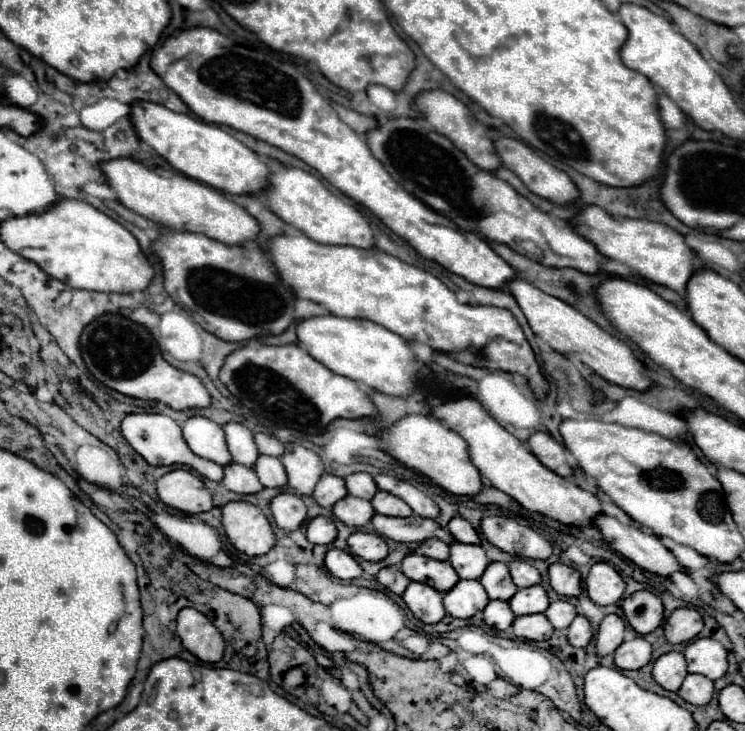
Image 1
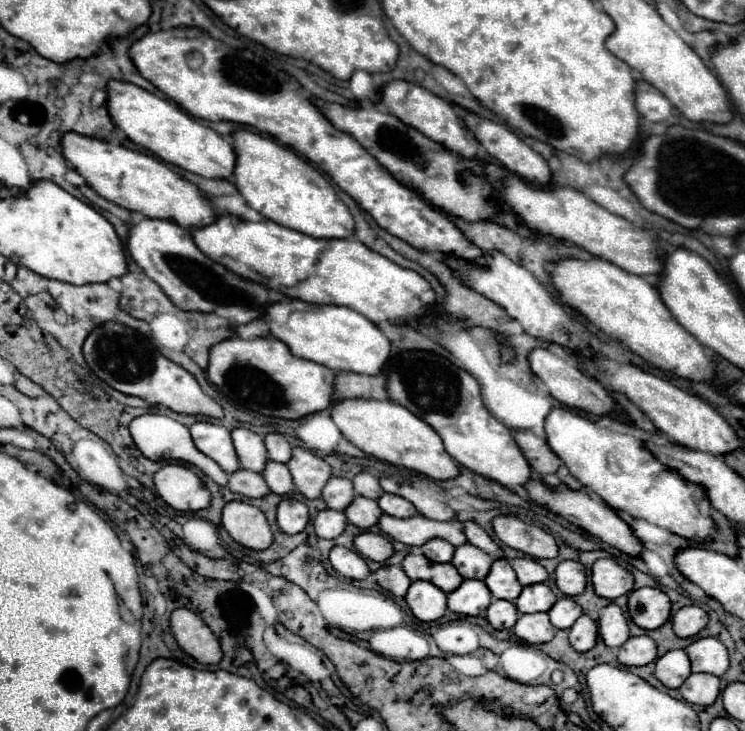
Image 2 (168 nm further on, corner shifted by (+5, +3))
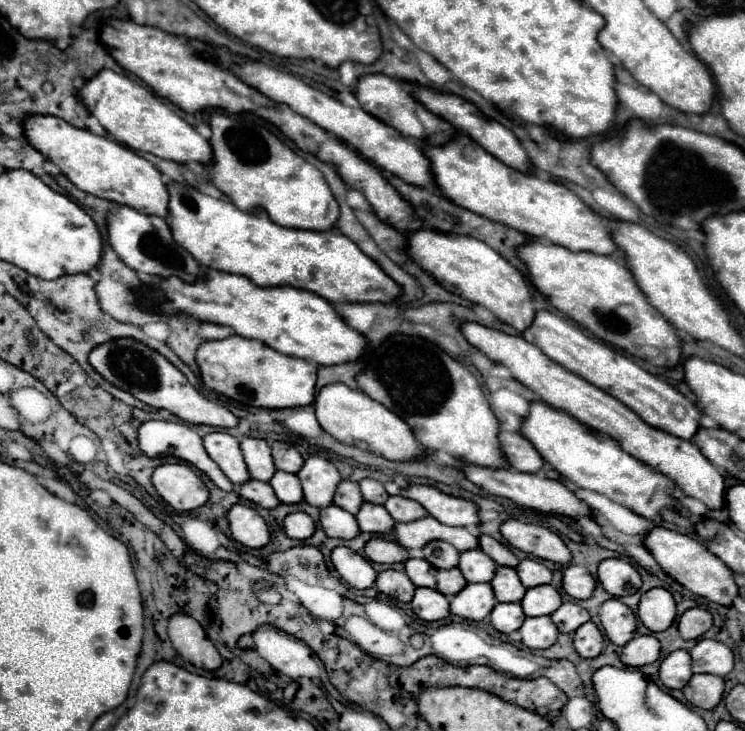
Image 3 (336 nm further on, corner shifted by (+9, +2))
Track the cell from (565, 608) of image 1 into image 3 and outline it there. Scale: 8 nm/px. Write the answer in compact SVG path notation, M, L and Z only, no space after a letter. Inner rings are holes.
M565 602L551 614L551 620L559 632L569 634L569 632L575 632L581 624L585 624L589 620L589 612L573 602Z

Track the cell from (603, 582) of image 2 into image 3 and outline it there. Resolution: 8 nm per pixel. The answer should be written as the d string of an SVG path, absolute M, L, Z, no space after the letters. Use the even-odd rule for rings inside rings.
M609 558L599 564L597 578L605 592L609 592L613 598L621 598L627 594L635 594L641 588L641 576L639 572L621 558Z

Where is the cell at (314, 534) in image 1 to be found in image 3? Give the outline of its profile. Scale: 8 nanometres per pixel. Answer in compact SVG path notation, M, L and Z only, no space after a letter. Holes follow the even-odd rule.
M333 504L321 510L319 524L329 538L349 540L349 538L355 538L359 534L359 526L357 526L355 516L341 510L339 506L333 506Z

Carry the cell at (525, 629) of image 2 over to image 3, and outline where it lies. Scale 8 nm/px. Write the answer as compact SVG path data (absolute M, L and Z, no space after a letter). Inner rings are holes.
M535 616L535 618L525 618L523 626L519 628L519 634L521 634L521 642L527 648L541 650L541 648L549 648L557 640L559 630L551 622L551 616Z

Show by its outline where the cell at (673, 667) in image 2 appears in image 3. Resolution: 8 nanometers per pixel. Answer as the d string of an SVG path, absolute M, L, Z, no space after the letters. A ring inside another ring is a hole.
M675 650L661 662L659 678L667 688L681 690L691 676L691 656L687 650Z

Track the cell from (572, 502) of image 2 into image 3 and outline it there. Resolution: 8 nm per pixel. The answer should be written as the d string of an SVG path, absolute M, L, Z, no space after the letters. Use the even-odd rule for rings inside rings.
M467 466L465 468L465 476L481 486L483 490L487 490L489 494L495 496L503 496L509 498L513 502L517 502L523 508L533 508L539 512L549 512L549 514L559 514L559 516L567 516L567 518L591 518L593 520L593 510L579 500L567 486L563 486L559 480L549 480L537 474L523 474L523 472L513 472L511 468L477 468L477 466Z

